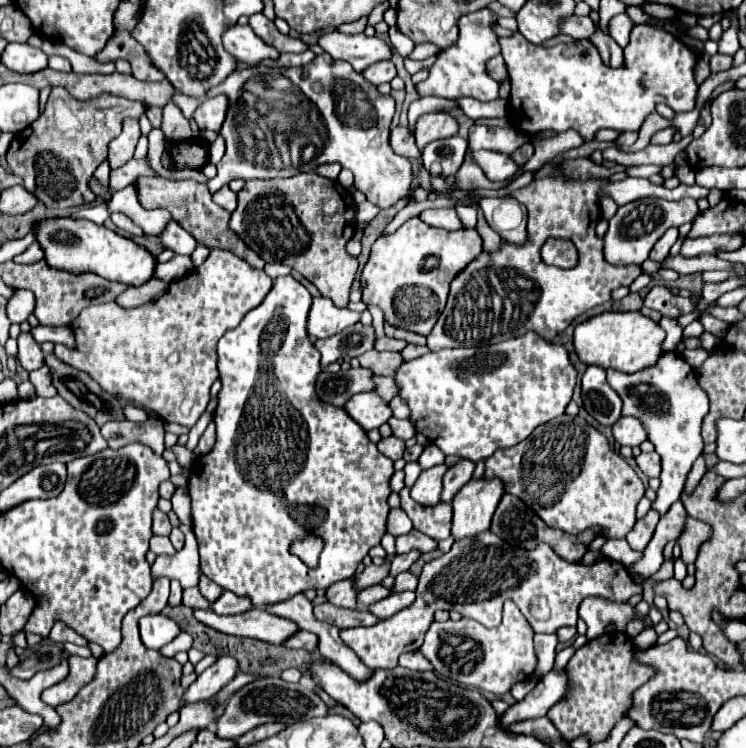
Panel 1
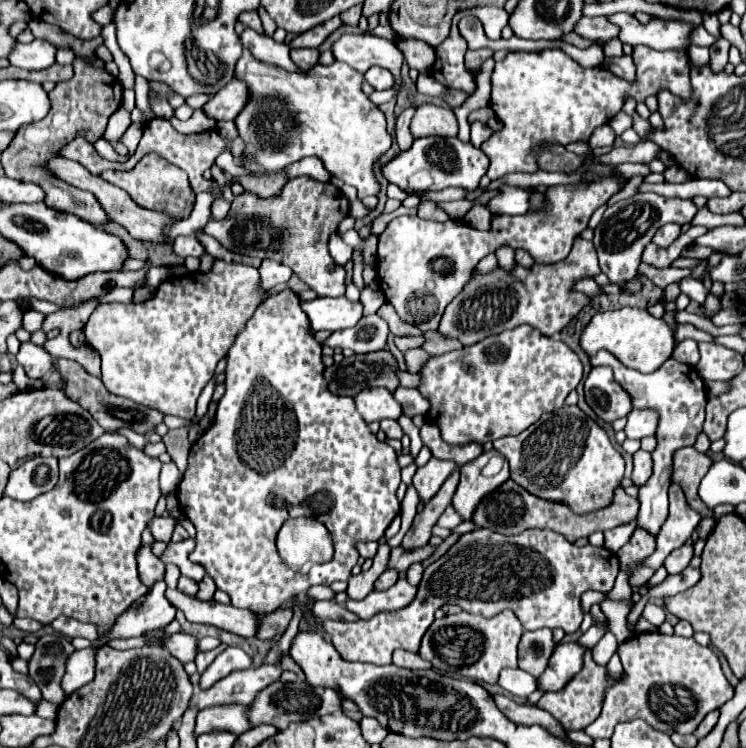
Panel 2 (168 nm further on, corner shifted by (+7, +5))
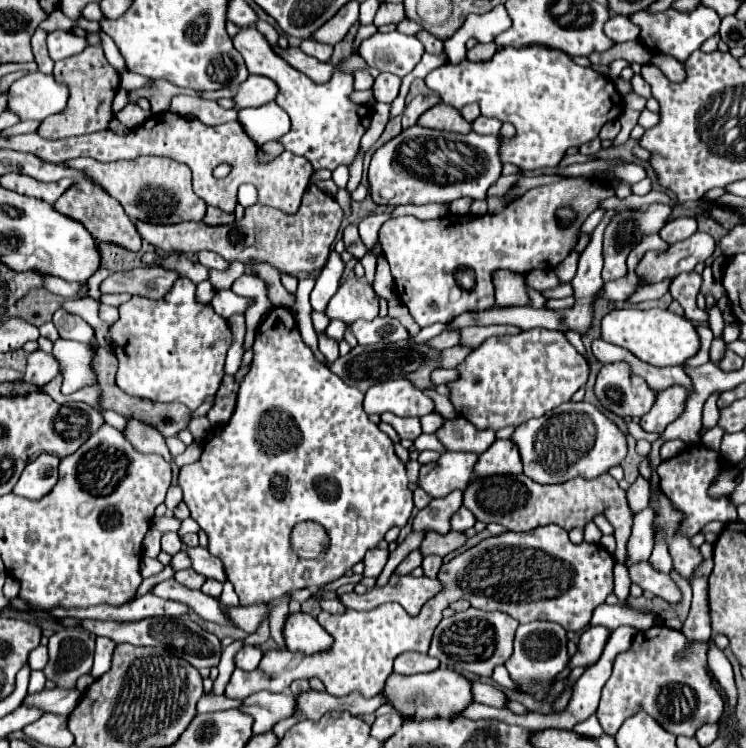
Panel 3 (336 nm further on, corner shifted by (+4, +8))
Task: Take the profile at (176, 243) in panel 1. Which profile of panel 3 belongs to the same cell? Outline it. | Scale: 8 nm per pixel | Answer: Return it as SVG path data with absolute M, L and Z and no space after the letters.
M198 251L196 255L198 255L198 261L200 261L204 267L208 267L208 269L226 269L226 267L228 267L228 263L226 263L222 257L218 257L218 253Z

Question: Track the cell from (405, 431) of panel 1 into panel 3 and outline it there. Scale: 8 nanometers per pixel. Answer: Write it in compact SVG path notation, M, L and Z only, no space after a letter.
M430 413L430 415L424 415L422 419L420 419L420 423L422 423L422 431L424 433L434 433L440 425L442 425L442 417L440 415L436 415L436 413Z

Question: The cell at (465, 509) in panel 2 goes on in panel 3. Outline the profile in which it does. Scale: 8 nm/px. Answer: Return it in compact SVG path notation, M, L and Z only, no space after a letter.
M494 441L488 451L484 451L476 465L472 477L492 477L492 475L518 475L522 473L522 461L518 449L510 441Z

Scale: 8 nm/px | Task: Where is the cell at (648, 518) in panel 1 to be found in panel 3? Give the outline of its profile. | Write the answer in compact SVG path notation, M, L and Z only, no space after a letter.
M638 561L638 563L630 565L628 575L630 575L632 583L640 585L650 595L660 595L670 603L676 603L682 597L678 587L674 585L674 581L666 573L654 569L650 561Z

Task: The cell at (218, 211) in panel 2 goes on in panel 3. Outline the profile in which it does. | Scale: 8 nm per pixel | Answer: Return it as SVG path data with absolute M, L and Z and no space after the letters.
M208 207L206 217L204 217L204 223L208 225L222 225L222 223L232 223L232 221L234 221L234 213L226 213L218 207Z

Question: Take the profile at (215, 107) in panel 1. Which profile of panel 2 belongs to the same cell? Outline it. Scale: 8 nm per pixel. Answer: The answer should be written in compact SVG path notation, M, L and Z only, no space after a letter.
M233 80L225 88L221 88L207 104L205 114L209 114L215 120L235 120L235 116L245 108L249 100L249 88L243 84L243 80Z

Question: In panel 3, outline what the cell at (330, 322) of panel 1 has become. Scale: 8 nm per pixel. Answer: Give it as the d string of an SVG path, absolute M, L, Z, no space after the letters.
M350 277L342 281L336 295L330 299L324 315L328 319L340 319L346 325L366 319L372 321L378 315L378 299L374 289L364 277Z

